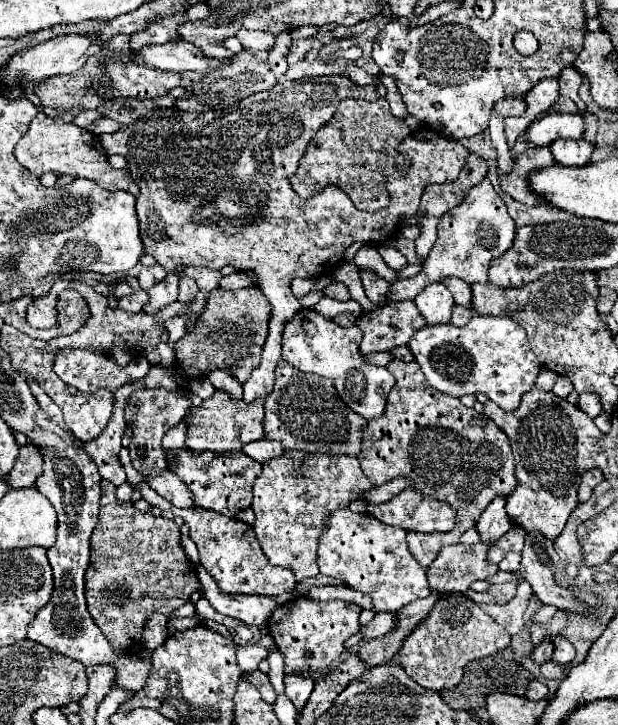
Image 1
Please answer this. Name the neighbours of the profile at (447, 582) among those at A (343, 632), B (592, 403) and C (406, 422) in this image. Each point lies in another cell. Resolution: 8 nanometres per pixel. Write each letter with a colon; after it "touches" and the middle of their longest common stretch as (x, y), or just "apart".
A: apart
B: apart
C: touches (440, 550)

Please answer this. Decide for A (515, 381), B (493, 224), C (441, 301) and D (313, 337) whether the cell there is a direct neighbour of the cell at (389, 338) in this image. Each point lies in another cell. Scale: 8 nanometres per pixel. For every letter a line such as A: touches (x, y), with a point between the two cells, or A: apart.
A: touches (415, 332)
B: touches (399, 301)
C: touches (419, 312)
D: touches (361, 339)

